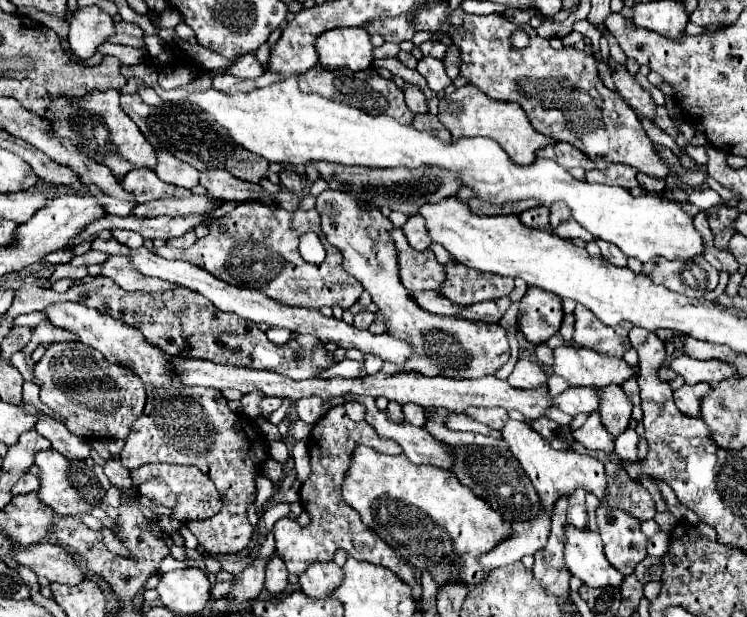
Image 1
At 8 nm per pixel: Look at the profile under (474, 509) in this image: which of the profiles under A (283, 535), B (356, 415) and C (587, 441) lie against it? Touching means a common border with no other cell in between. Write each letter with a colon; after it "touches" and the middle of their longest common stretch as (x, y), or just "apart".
A: touches (359, 514)
B: apart
C: apart

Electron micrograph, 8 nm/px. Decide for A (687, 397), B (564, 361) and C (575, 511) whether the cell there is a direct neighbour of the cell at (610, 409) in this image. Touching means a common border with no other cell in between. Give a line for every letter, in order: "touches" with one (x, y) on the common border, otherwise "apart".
A: apart
B: touches (606, 385)
C: apart

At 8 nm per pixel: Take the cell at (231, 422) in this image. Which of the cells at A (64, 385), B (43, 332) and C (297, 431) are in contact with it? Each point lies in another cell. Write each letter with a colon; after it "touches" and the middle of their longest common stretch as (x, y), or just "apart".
A: touches (129, 369)
B: touches (65, 329)
C: apart

